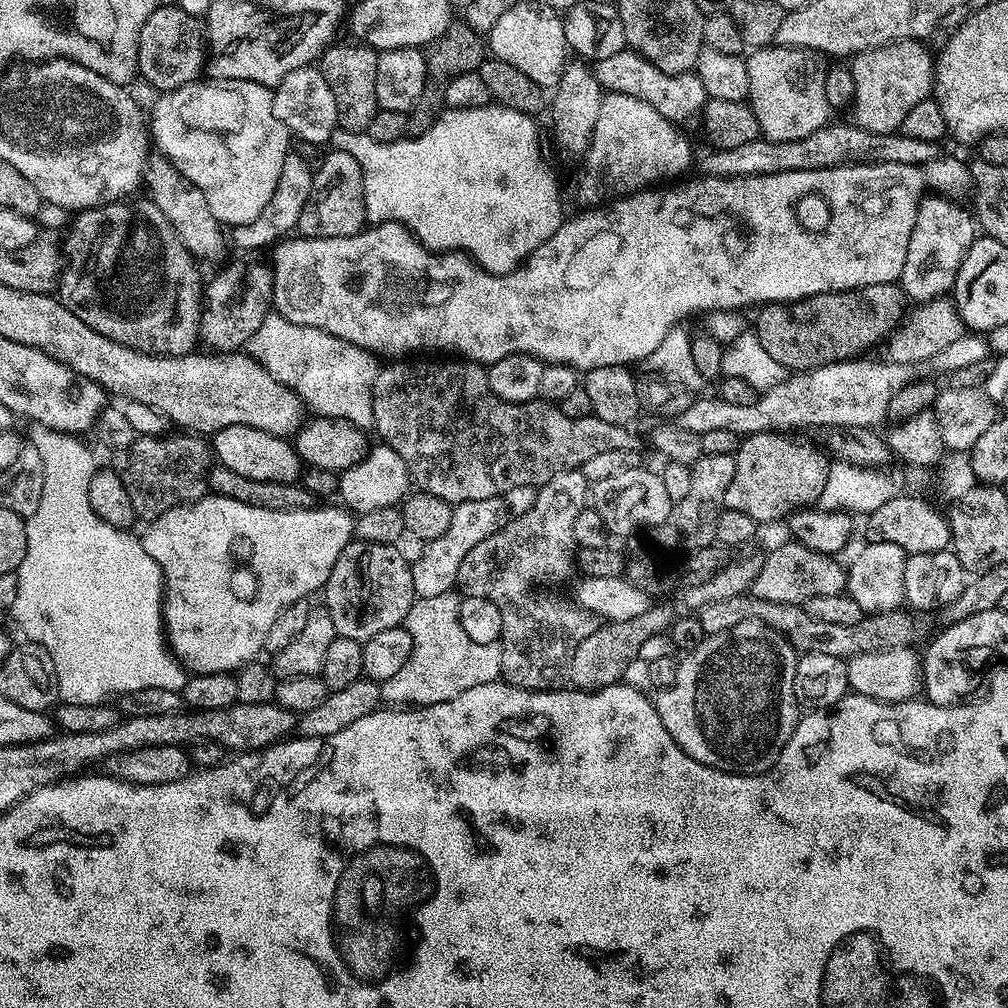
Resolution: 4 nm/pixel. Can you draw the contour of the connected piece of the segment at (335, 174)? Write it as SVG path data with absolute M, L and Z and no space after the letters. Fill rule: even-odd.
M343 150L329 151L329 156L315 169L312 177L310 198L302 206L295 231L305 240L314 238L350 238L363 232L366 227L364 215L364 183L362 166L351 154Z

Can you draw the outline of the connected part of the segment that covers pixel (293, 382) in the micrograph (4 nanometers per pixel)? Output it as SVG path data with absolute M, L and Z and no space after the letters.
M270 314L258 326L255 336L251 336L246 345L247 355L252 356L278 382L292 388L317 417L329 416L335 420L349 420L362 429L373 427L372 387L376 381L378 360L373 353L354 346L334 334L326 334L317 328L303 328L279 314Z

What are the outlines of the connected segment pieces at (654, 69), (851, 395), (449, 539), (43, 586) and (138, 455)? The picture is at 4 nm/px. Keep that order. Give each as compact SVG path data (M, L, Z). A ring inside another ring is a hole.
M631 50L610 54L610 58L596 60L591 65L591 70L605 93L630 94L630 98L638 98L654 106L654 110L658 110L662 118L673 122L688 120L695 112L697 115L710 99L706 94L706 86L702 86L702 78L698 78L695 71L666 74L658 70L658 66L654 66L649 60Z
M961 334L954 342L944 346L938 353L928 360L916 364L903 364L889 358L883 360L868 360L872 358L857 358L843 360L837 364L827 364L821 368L811 368L808 372L797 372L785 375L784 380L763 394L757 395L755 402L750 406L734 406L731 402L720 399L719 395L704 396L693 399L680 416L675 417L675 424L682 426L682 430L694 430L694 434L701 436L709 430L734 430L739 436L753 436L759 432L773 432L775 430L792 430L788 428L841 428L842 426L858 426L859 428L875 429L876 424L885 423L890 402L894 394L902 390L902 386L910 386L916 380L931 377L932 372L947 374L954 370L962 370L974 362L989 359L988 341L980 334Z
M518 486L506 490L506 494L501 496L455 505L450 518L450 526L446 526L446 531L438 538L427 541L421 547L424 549L421 550L420 557L411 561L412 581L417 597L435 598L437 594L449 592L462 558L466 558L466 554L470 554L470 550L474 550L474 546L482 542L482 538L490 538L490 534L502 530L502 526L506 526L514 518L526 514L526 510L532 508L536 494L536 488Z
M32 424L26 432L30 447L38 450L42 457L42 470L44 471L44 481L42 482L42 502L38 502L38 510L30 517L26 523L26 558L22 558L19 568L16 569L18 578L18 598L14 598L14 606L10 609L10 616L16 619L18 627L24 631L25 641L42 646L50 658L54 658L54 674L58 674L58 690L60 700L65 704L89 704L99 705L107 701L107 696L115 697L123 692L143 690L146 687L162 687L165 690L180 692L184 687L186 679L186 669L183 664L174 659L169 649L166 647L166 636L162 631L162 589L164 586L164 576L160 572L160 567L150 554L146 554L143 543L138 536L134 536L131 531L116 529L106 522L102 522L93 507L90 506L89 484L93 474L96 472L98 462L94 460L93 454L87 446L80 442L81 437L71 432L59 432L50 426Z
M176 434L172 436L142 436L123 453L124 461L118 464L122 486L130 494L137 517L141 521L157 520L166 510L180 504L193 504L209 491L208 474L214 464L209 445L199 435Z

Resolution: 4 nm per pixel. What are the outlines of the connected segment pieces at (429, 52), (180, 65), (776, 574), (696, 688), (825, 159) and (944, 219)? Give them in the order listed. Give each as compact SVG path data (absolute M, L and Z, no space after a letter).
M452 22L440 37L429 43L424 50L426 62L426 82L423 83L422 94L414 106L406 113L406 132L409 139L421 137L426 130L432 128L434 122L445 109L446 86L459 74L477 71L485 57L486 50L479 33L470 30L468 24Z
M178 6L156 8L146 18L146 26L142 26L138 38L138 72L142 80L144 76L146 83L153 84L157 93L163 94L193 83L205 68L206 32L201 21Z
M802 543L780 544L769 556L763 557L764 565L754 580L751 595L770 602L804 605L818 594L838 594L848 587L848 573L845 565L835 560L835 555L824 550L807 548Z
M757 620L738 622L738 626L734 626L729 632L705 638L702 646L698 646L698 650L687 653L684 660L679 661L678 674L672 689L660 690L655 693L654 703L658 710L658 718L662 718L662 724L666 726L666 730L670 730L670 738L674 738L674 742L678 742L678 746L682 746L682 750L686 750L686 754L690 754L690 758L694 758L711 768L720 768L723 772L739 772L745 776L754 776L757 772L766 772L768 769L776 767L786 742L791 738L792 731L796 729L798 701L794 686L794 674L796 673L797 659L796 649L792 647L792 643L786 637L778 634L778 630L774 630Z
M829 122L824 127L806 134L806 138L794 142L773 142L758 139L742 146L709 151L709 156L700 164L700 172L706 176L765 176L798 170L818 170L819 168L842 168L846 164L901 164L914 166L937 159L942 150L940 144L921 142L918 138L906 138L899 131L871 132L860 128L854 122L835 124Z
M928 198L921 203L910 234L910 247L906 249L906 263L902 265L898 281L909 301L925 302L947 297L956 285L962 258L978 239L978 224L973 213L956 204L959 203L952 198Z

